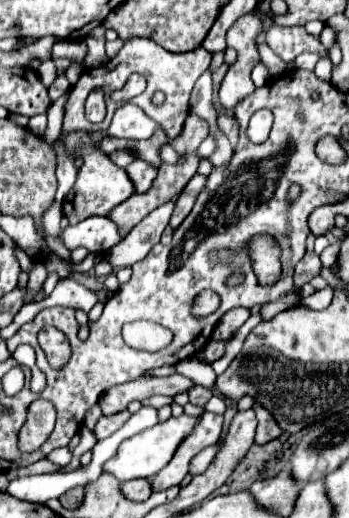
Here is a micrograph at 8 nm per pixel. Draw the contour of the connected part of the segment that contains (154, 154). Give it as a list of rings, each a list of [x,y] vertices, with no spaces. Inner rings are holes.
[[[134,38],[134,40],[126,42],[124,48],[118,52],[118,56],[112,58],[106,66],[100,66],[100,68],[86,68],[86,70],[82,72],[80,80],[78,80],[78,82],[74,84],[74,88],[70,90],[70,98],[68,98],[68,102],[66,102],[66,114],[64,114],[64,128],[62,128],[62,132],[72,132],[72,130],[90,130],[90,132],[94,132],[94,130],[108,130],[108,126],[110,126],[110,122],[112,122],[112,116],[114,116],[114,110],[116,110],[116,102],[112,102],[110,94],[112,94],[114,90],[120,90],[120,88],[126,84],[126,80],[128,80],[130,74],[138,72],[138,74],[142,74],[142,76],[146,78],[148,86],[146,86],[146,90],[142,92],[142,96],[136,96],[136,98],[132,98],[130,102],[136,104],[136,106],[140,106],[140,108],[158,124],[158,130],[152,134],[152,138],[140,140],[140,142],[136,142],[136,140],[122,140],[122,138],[114,138],[114,136],[104,136],[100,148],[102,148],[106,154],[111,154],[114,150],[126,148],[126,150],[136,152],[138,158],[144,160],[144,162],[148,162],[150,166],[160,168],[160,166],[164,164],[162,158],[160,158],[160,148],[162,148],[164,144],[170,144],[174,138],[180,136],[180,130],[184,128],[184,118],[188,116],[190,111],[189,100],[191,91],[196,80],[209,68],[211,59],[212,54],[208,52],[206,48],[202,48],[202,46],[198,46],[196,50],[184,52],[184,54],[172,54],[172,52],[160,48],[160,46],[158,46],[156,42],[152,42],[152,40]],[[96,88],[100,88],[100,90],[106,94],[106,106],[108,106],[106,120],[100,122],[100,124],[92,124],[92,122],[88,122],[86,116],[84,116],[84,102],[86,102],[88,94],[90,94],[92,90],[96,90]],[[154,92],[164,92],[164,94],[166,94],[164,104],[160,104],[160,106],[152,104]]]

